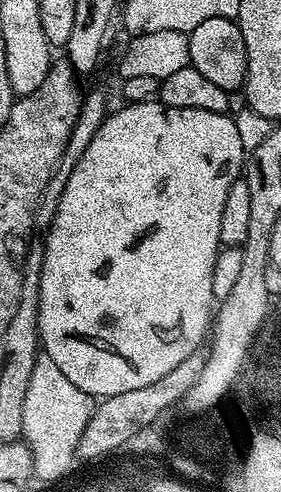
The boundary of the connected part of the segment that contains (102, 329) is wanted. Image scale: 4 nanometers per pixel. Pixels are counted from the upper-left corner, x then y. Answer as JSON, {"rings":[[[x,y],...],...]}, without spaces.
{"rings":[[[159,100],[129,102],[121,107],[121,110],[113,109],[105,118],[102,128],[94,134],[94,140],[90,140],[90,148],[86,148],[82,160],[78,160],[74,172],[70,172],[70,180],[66,180],[66,192],[62,192],[52,227],[46,232],[44,263],[40,273],[39,328],[43,353],[54,360],[54,364],[58,364],[63,374],[72,383],[78,384],[82,392],[91,394],[96,400],[155,384],[157,380],[162,380],[162,376],[178,368],[186,356],[197,353],[205,345],[214,318],[212,277],[214,260],[222,249],[222,208],[226,208],[230,184],[241,181],[246,166],[246,153],[238,136],[235,117],[202,112],[202,108],[170,108]]]}

